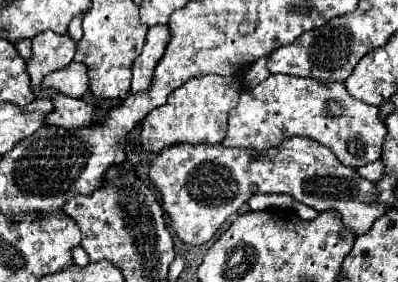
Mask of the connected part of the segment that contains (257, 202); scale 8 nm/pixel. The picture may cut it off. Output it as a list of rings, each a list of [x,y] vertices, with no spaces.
[[[256,195],[252,197],[252,201],[248,203],[250,207],[254,207],[256,211],[264,211],[264,209],[290,209],[292,207],[292,197],[288,195]]]

